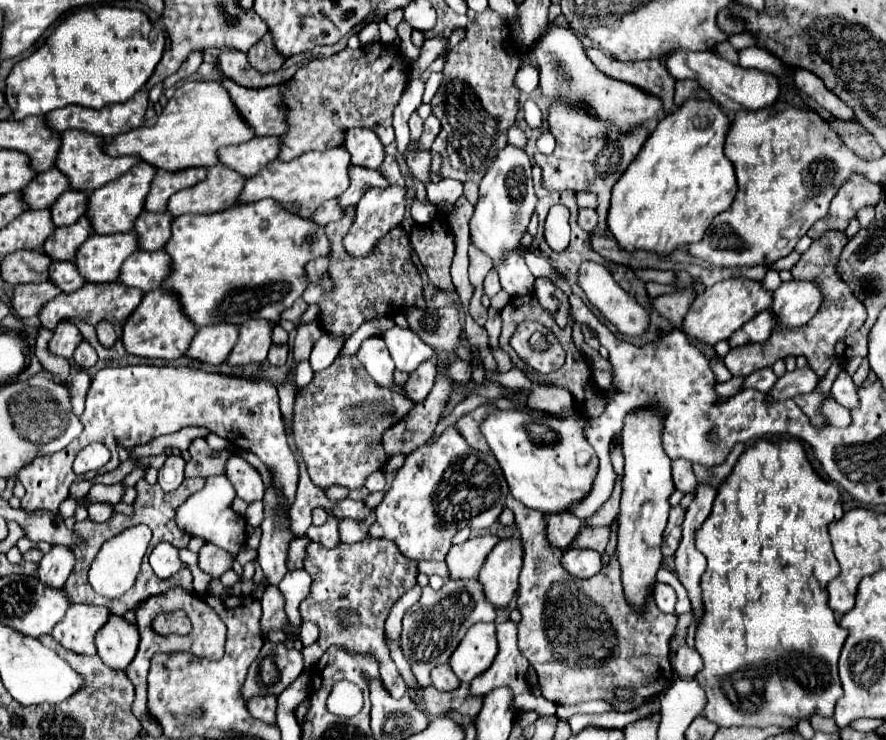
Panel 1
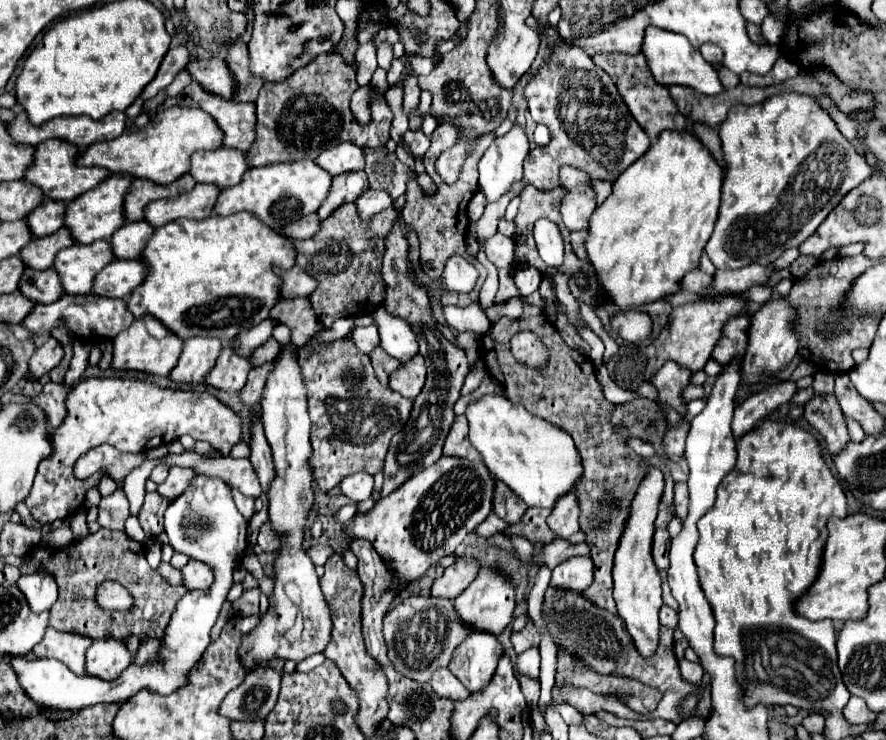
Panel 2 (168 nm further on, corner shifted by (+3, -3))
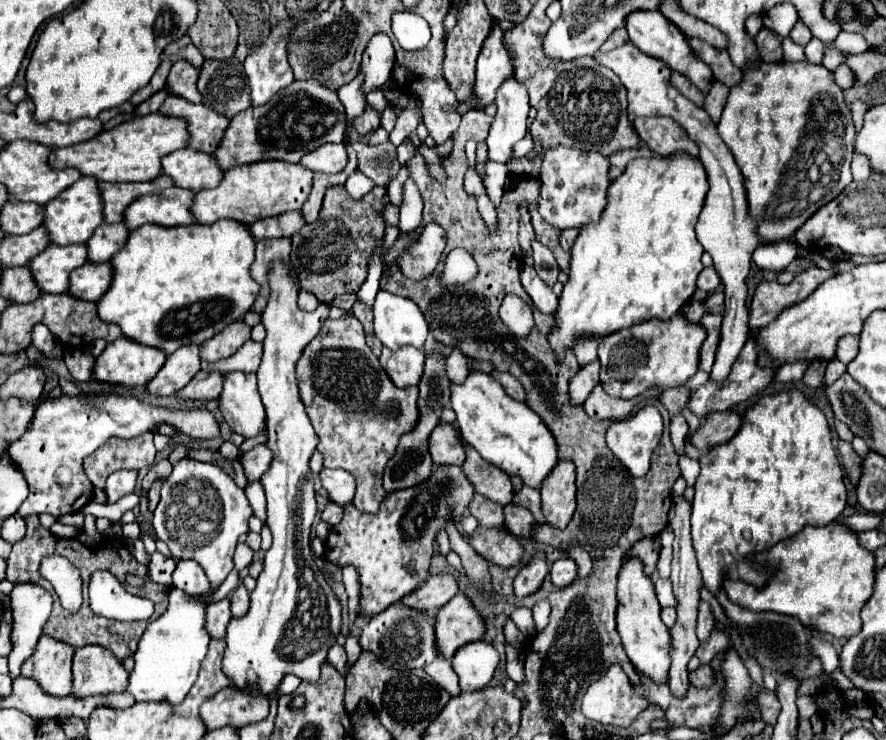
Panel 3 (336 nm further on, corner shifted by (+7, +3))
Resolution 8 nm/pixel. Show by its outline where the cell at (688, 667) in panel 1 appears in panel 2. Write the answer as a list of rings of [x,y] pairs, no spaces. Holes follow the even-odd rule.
[[[680,660],[680,670],[682,670],[682,678],[686,682],[692,682],[692,684],[698,684],[704,676],[702,666],[694,664],[694,662],[688,662],[688,660]]]

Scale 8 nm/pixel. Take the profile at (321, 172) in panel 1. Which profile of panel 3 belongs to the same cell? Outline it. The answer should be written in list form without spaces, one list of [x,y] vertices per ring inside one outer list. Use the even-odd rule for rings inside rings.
[[[262,160],[232,168],[224,172],[224,180],[216,188],[202,190],[196,194],[192,206],[194,218],[196,222],[202,224],[210,224],[220,218],[234,218],[238,222],[250,224],[262,218],[280,216],[288,210],[300,210],[310,196],[312,174],[314,172],[304,168],[302,164],[292,164],[282,160]]]

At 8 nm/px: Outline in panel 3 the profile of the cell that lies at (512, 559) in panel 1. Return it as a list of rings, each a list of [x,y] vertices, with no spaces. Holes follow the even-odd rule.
[[[458,592],[446,606],[436,612],[434,630],[438,634],[440,654],[444,658],[452,658],[462,644],[480,640],[484,636],[486,620],[476,610],[472,600]]]

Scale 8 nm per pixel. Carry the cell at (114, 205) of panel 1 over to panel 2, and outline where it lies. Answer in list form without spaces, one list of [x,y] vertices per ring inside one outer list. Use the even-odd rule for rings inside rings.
[[[110,174],[102,184],[92,188],[90,192],[84,192],[74,202],[66,204],[66,216],[64,226],[70,230],[72,238],[78,244],[92,244],[94,240],[110,240],[112,234],[124,224],[124,192],[130,186],[130,176]]]

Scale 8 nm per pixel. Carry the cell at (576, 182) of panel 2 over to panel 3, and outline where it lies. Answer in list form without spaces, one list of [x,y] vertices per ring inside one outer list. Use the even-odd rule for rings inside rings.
[[[566,146],[548,150],[542,162],[542,190],[538,198],[538,212],[542,214],[542,218],[560,230],[580,228],[586,222],[598,220],[602,206],[606,206],[606,188],[610,184],[608,166],[610,162],[602,158],[602,154]]]

